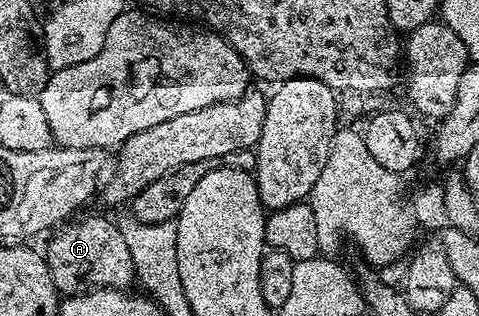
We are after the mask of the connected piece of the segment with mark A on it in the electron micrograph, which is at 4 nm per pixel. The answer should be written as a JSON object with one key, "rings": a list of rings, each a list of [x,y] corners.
{"rings":[[[84,218],[81,222],[76,221],[65,221],[51,235],[53,238],[48,242],[48,250],[43,251],[50,280],[54,280],[57,295],[75,296],[81,293],[80,282],[93,282],[91,285],[96,288],[127,291],[128,285],[135,283],[137,277],[134,260],[130,256],[130,248],[126,248],[121,227],[116,227],[104,218]]]}

